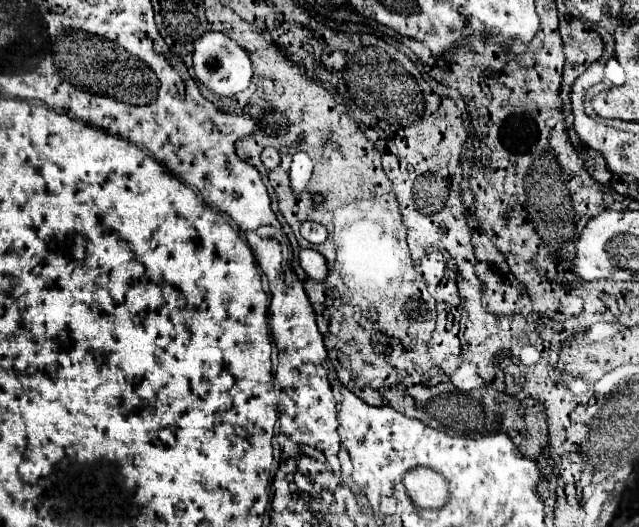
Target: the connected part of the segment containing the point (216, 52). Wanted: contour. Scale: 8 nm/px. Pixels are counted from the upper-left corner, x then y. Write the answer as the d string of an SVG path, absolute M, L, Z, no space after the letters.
M206 32L194 44L194 74L204 86L208 86L218 96L234 96L250 86L254 76L254 66L248 58L248 52L242 46L238 46L234 40L230 40L226 34Z

